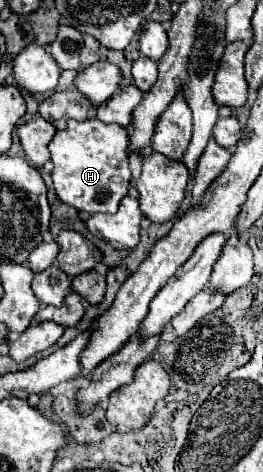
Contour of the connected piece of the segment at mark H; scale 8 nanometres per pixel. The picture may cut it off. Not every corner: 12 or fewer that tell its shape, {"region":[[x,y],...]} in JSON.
{"region":[[69,120],[49,144],[59,200],[115,214],[127,128]]}

